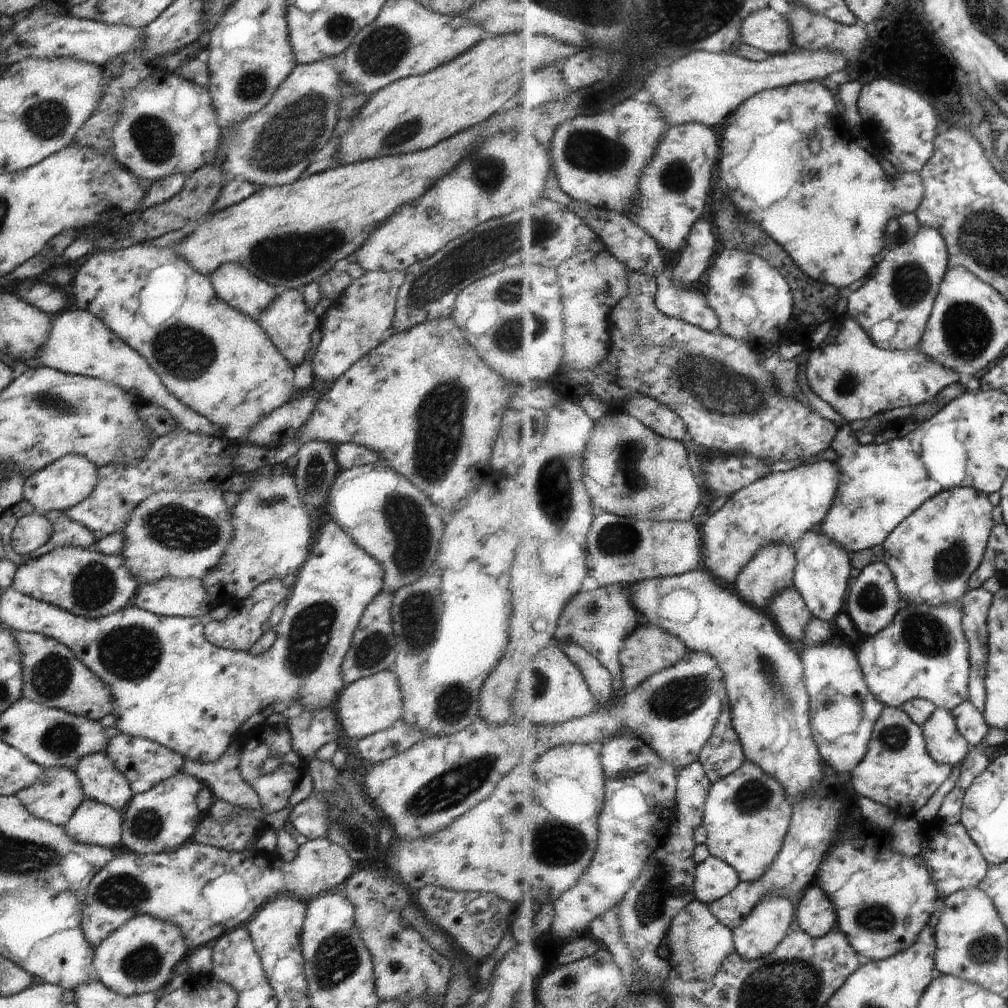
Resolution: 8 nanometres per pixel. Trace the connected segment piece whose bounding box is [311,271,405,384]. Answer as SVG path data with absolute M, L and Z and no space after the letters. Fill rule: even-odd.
M370 271L359 279L352 279L342 294L331 302L319 317L322 334L311 364L314 377L322 382L337 380L363 356L376 348L393 324L397 294L404 284L405 274L398 271Z

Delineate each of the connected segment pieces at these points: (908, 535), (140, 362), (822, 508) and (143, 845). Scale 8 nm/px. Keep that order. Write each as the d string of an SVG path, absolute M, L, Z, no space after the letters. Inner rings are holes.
M965 486L948 489L938 496L931 497L922 508L900 524L884 544L883 560L895 572L905 604L910 604L914 600L931 601L932 604L957 603L972 590L971 578L986 558L991 536L997 525L994 522L994 508L996 506L992 504L989 494Z
M64 310L56 316L51 316L49 337L39 350L38 358L40 364L45 367L68 374L99 378L122 387L130 394L138 393L142 402L164 407L173 416L178 427L188 432L205 437L224 438L224 433L219 431L215 424L170 394L144 357L114 334L102 319L96 318L90 311Z
M836 460L818 461L785 472L773 472L732 495L718 512L703 521L705 567L726 584L735 587L739 574L766 545L800 544L812 529L827 519L839 495L841 476Z
M181 770L174 776L149 788L146 792L133 794L130 802L122 811L121 848L141 855L151 855L164 851L172 851L190 841L192 835L195 834L196 825L204 816L196 806L196 795L204 788L206 786L203 782Z

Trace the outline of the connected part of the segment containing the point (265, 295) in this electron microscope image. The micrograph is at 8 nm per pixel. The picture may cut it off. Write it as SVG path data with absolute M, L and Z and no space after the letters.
M238 263L220 265L208 276L220 299L255 321L279 293Z

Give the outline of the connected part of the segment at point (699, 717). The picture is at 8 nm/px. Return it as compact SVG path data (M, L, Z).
M691 651L678 664L658 672L626 695L624 731L632 732L654 748L678 770L700 760L702 748L714 734L727 699L726 673L718 659L708 653Z

